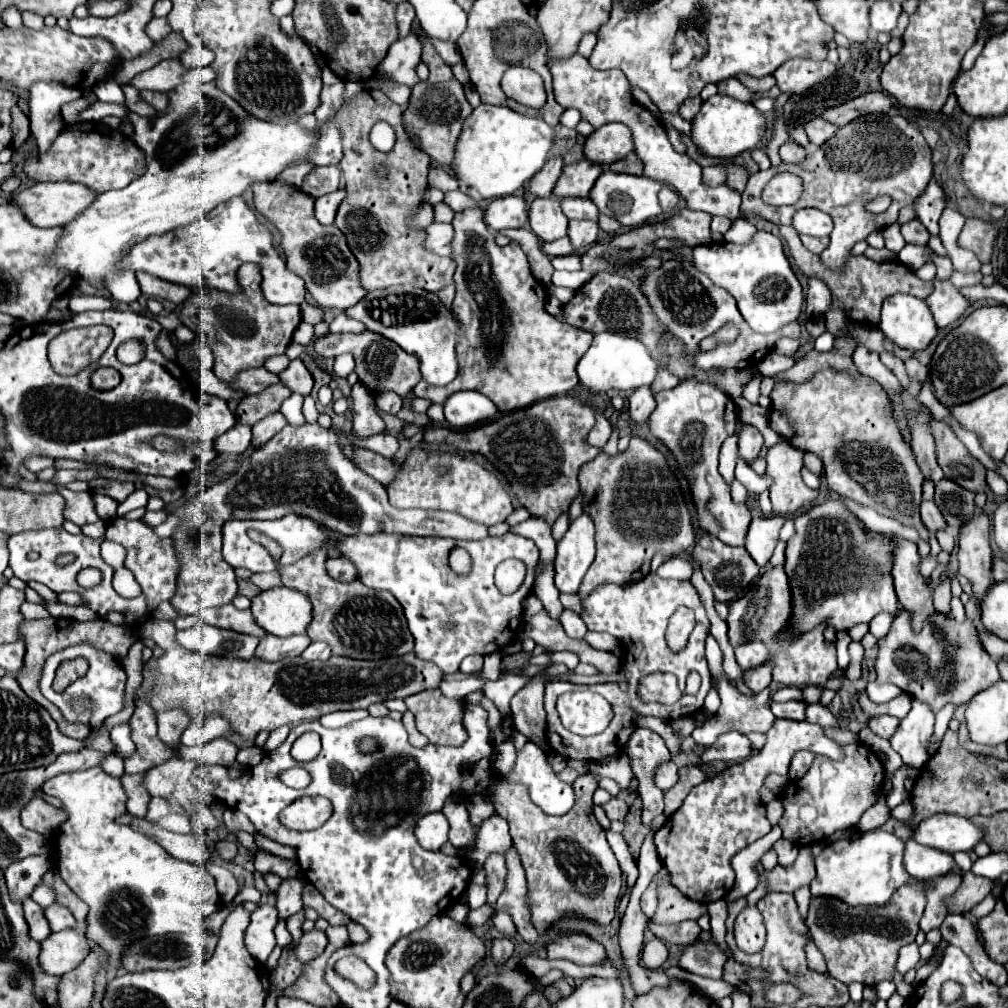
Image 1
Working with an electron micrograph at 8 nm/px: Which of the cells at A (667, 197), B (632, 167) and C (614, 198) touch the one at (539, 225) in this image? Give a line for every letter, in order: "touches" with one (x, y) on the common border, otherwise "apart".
A: apart
B: apart
C: apart

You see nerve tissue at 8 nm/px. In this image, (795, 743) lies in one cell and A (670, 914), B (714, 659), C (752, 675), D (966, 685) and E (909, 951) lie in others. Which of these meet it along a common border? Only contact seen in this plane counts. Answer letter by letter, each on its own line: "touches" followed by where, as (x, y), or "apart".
A: touches (683, 893)
B: touches (772, 725)
C: apart
D: apart
E: apart

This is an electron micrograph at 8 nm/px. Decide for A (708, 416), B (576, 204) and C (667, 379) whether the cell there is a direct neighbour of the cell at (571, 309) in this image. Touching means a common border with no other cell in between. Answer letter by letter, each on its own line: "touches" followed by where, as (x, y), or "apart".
A: touches (711, 385)
B: apart
C: touches (672, 372)

